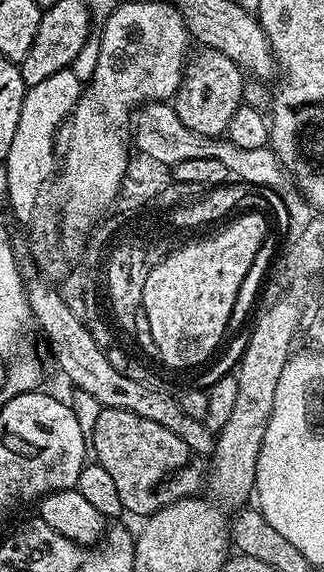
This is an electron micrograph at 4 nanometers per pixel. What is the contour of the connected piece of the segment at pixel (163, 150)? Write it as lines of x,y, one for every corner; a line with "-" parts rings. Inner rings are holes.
148,102
140,106
133,115
133,146
136,151
152,155
155,159
170,167
176,166
181,160
221,160
225,164
228,175
238,181
248,182
251,187
269,186
282,187
285,171
283,166
271,151
270,145
261,148
237,148
226,137
210,138
201,136
201,132
193,132
193,128
185,128
177,116
174,105
167,102

